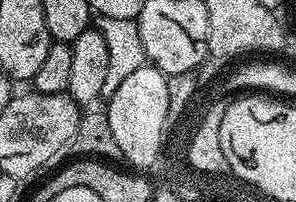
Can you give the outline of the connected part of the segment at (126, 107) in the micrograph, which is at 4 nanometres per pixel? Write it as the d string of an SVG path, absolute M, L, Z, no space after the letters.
M151 64L141 65L136 71L132 71L132 75L128 75L128 79L124 79L124 83L120 83L120 87L116 87L114 93L109 94L110 106L105 106L104 109L125 164L138 171L146 171L142 169L156 164L163 156L164 134L167 132L169 119L167 78L167 74L161 73Z

